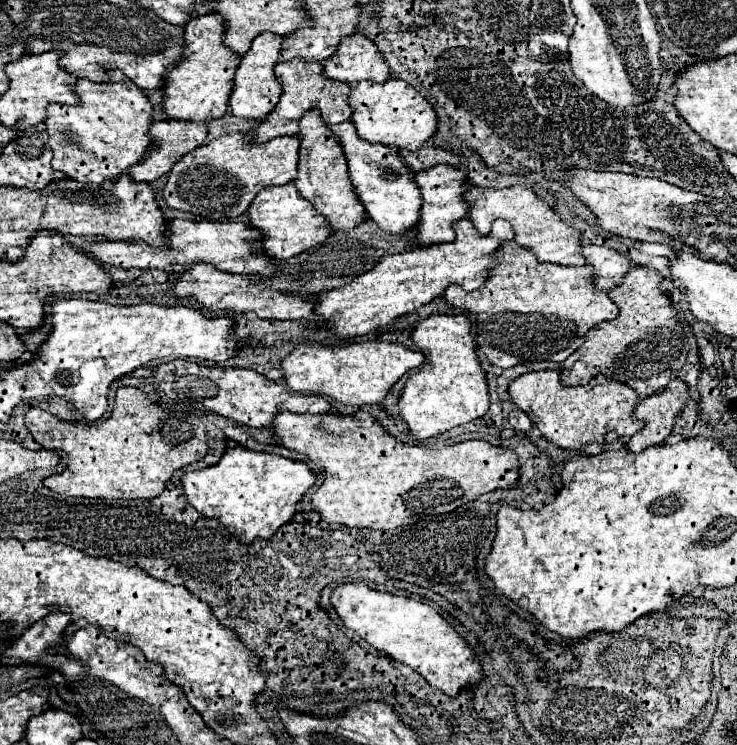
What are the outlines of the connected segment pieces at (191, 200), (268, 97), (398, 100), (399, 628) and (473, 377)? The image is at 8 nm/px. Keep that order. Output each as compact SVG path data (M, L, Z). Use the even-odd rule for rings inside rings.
M241 133L223 135L209 145L183 155L169 171L163 199L169 207L193 213L207 221L237 219L247 211L253 197L271 185L285 185L297 175L297 149L301 137L275 137L261 145L249 145Z
M261 33L261 35L255 37L255 41L251 43L251 49L241 57L241 63L237 65L237 71L235 71L235 81L233 81L231 99L229 99L229 105L231 105L235 117L261 121L261 119L267 117L267 113L271 113L273 107L277 105L279 95L281 95L281 87L279 87L279 81L275 81L277 77L273 75L273 67L275 67L277 61L279 61L281 39L283 39L283 37L279 37L279 35L275 35L275 33Z
M389 79L383 85L373 81L361 81L351 87L349 105L353 109L351 121L361 139L369 143L395 145L399 149L419 149L437 131L437 115L433 107L415 91L407 81Z
M343 583L333 589L331 605L347 629L353 629L377 651L409 665L445 695L455 697L465 685L477 685L481 667L475 661L471 647L467 647L457 631L427 603L373 591L365 583Z
M431 315L411 331L411 341L423 355L431 355L431 361L407 379L399 399L399 417L415 439L469 423L489 409L487 381L475 355L471 325L463 315Z

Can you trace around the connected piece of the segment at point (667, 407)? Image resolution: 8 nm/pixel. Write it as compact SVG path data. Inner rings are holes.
M671 379L667 387L655 391L647 399L641 399L635 407L633 417L643 421L645 427L625 443L627 449L633 453L641 453L651 445L661 443L671 433L675 417L685 407L687 397L687 385L681 379Z

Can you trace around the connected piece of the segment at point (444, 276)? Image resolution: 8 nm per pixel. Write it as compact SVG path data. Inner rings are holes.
M465 217L457 223L455 233L457 237L451 243L439 243L431 245L429 249L417 247L405 253L385 255L371 271L359 275L357 279L351 279L343 287L315 293L315 315L323 319L323 327L327 331L333 331L341 341L351 341L355 337L375 331L377 327L387 325L395 317L401 317L425 303L431 303L451 283L457 283L465 291L479 289L485 283L487 269L493 267L495 249L503 241L513 239L513 229L511 225L507 225L507 221L495 221L493 231L481 237L475 231L473 223Z

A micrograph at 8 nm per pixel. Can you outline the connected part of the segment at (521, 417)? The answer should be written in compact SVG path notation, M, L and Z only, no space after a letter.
M513 409L513 411L509 413L509 423L511 423L513 429L519 431L521 435L527 435L527 433L531 431L531 427L533 427L533 423L529 421L529 417L527 417L523 411L519 411L519 409Z

